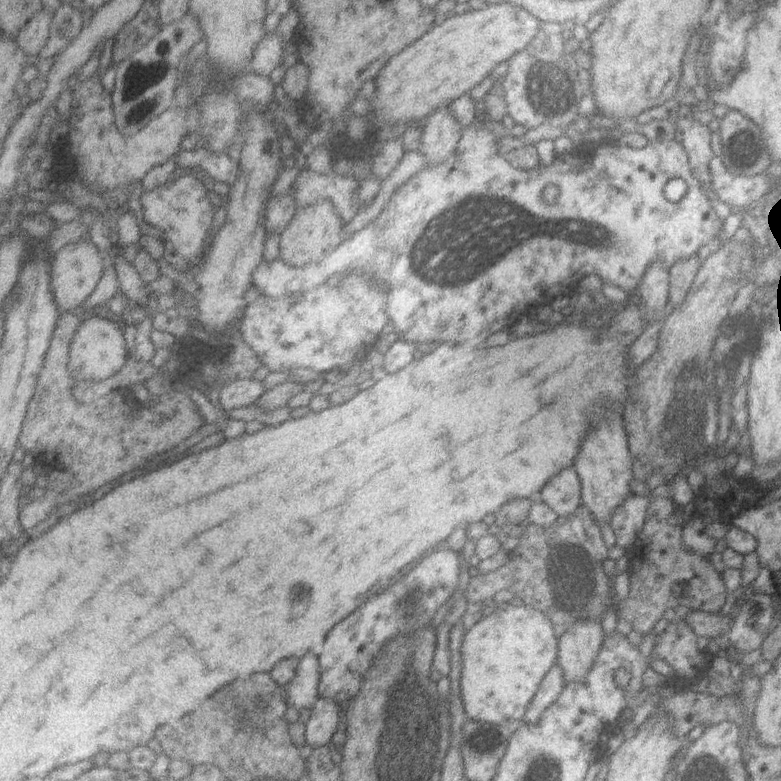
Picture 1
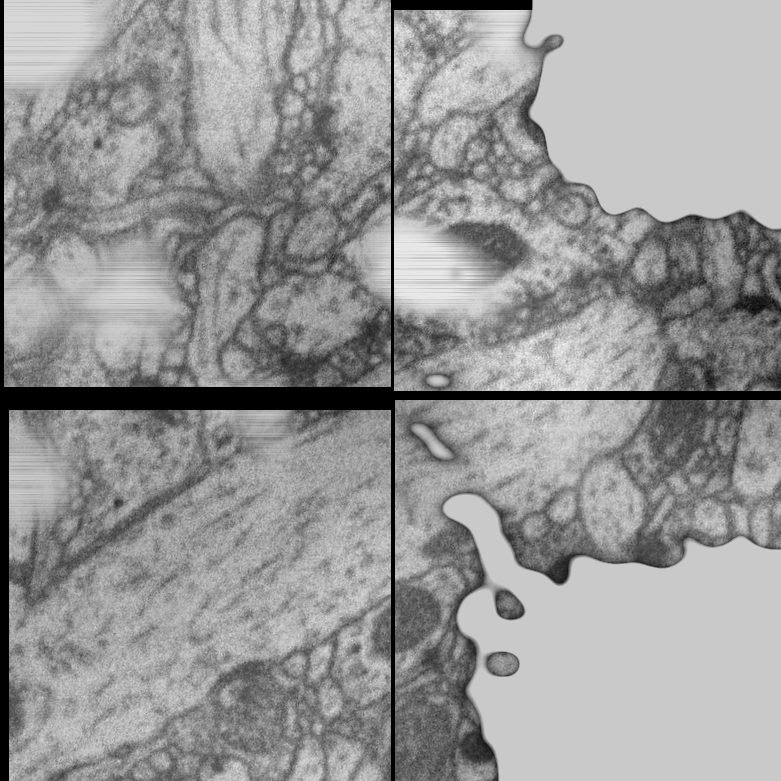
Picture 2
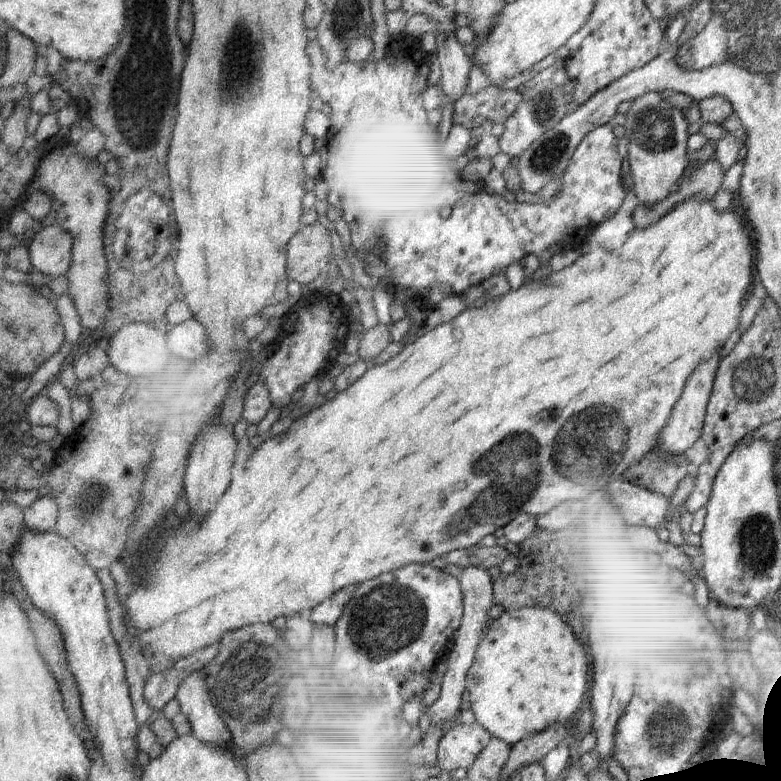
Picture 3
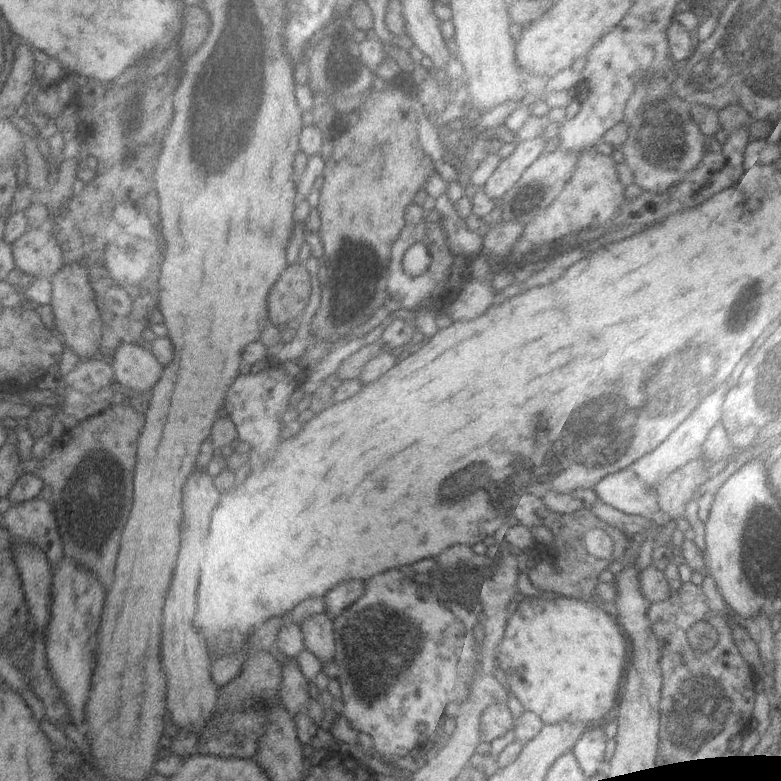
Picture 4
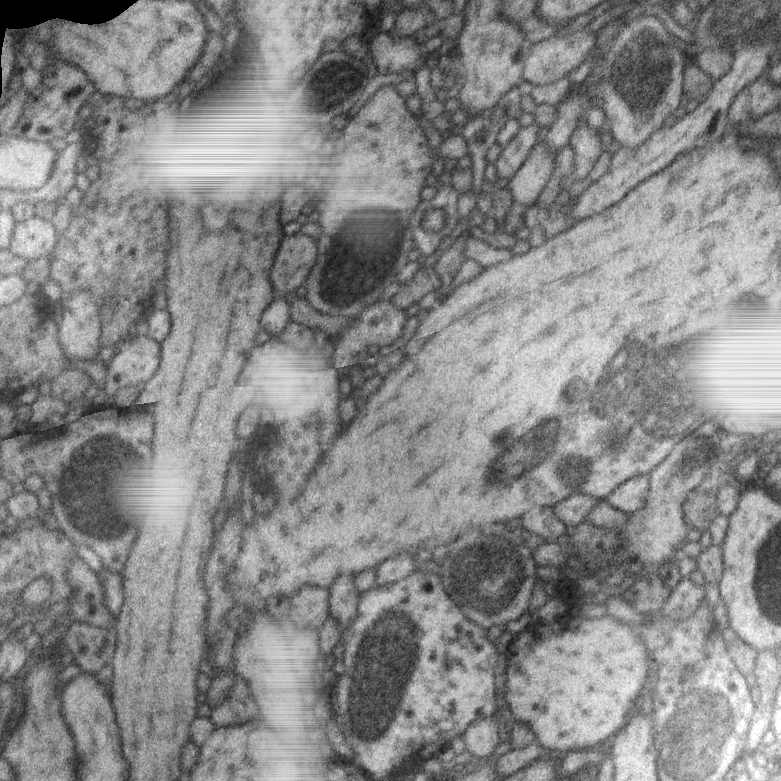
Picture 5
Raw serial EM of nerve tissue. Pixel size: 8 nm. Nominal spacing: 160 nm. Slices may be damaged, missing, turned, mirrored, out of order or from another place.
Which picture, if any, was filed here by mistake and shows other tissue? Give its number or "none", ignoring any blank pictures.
none

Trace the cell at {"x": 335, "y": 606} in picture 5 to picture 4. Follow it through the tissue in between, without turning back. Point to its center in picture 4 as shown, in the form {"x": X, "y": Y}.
{"x": 319, "y": 634}

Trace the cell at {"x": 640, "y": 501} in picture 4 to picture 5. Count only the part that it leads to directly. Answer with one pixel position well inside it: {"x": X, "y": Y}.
{"x": 630, "y": 497}

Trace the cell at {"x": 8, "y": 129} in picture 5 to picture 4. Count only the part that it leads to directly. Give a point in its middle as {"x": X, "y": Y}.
{"x": 24, "y": 73}

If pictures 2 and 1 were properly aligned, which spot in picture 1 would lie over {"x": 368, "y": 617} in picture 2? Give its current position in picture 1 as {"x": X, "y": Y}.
{"x": 360, "y": 610}

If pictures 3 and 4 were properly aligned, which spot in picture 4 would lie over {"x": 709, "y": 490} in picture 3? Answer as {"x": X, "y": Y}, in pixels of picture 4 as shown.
{"x": 715, "y": 483}

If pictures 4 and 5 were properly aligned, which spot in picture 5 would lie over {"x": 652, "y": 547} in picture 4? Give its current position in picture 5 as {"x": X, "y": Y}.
{"x": 667, "y": 554}

